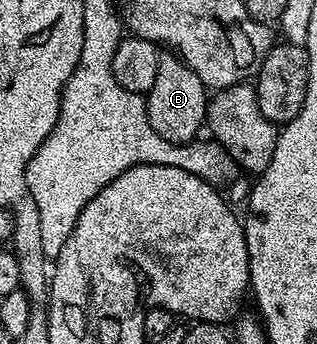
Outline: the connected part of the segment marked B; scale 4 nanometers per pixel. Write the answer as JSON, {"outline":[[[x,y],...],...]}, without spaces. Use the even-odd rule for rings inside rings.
{"outline":[[[174,54],[160,55],[157,78],[153,78],[153,86],[146,92],[145,99],[149,126],[152,132],[159,135],[160,140],[168,140],[170,144],[187,144],[202,133],[199,131],[204,131],[209,89],[178,56]]]}

